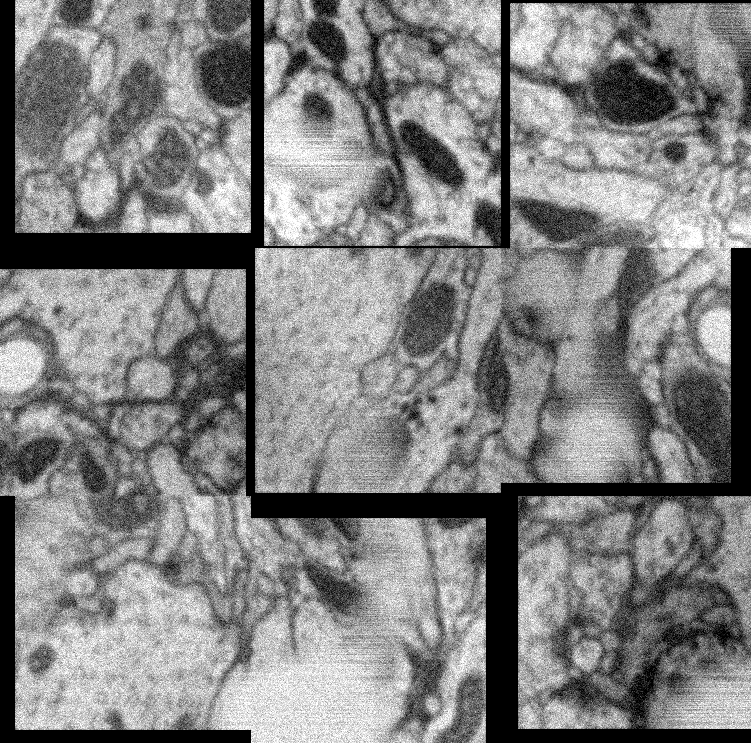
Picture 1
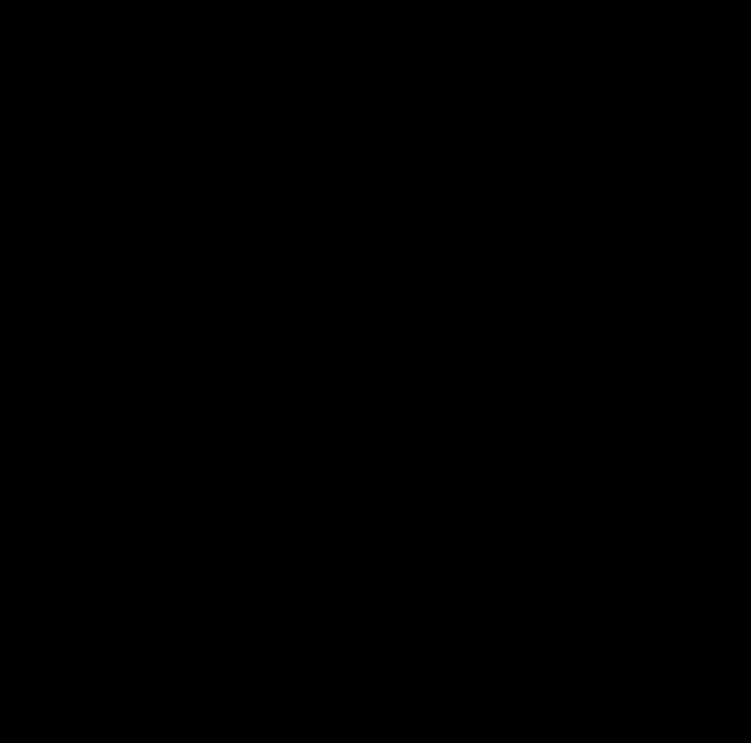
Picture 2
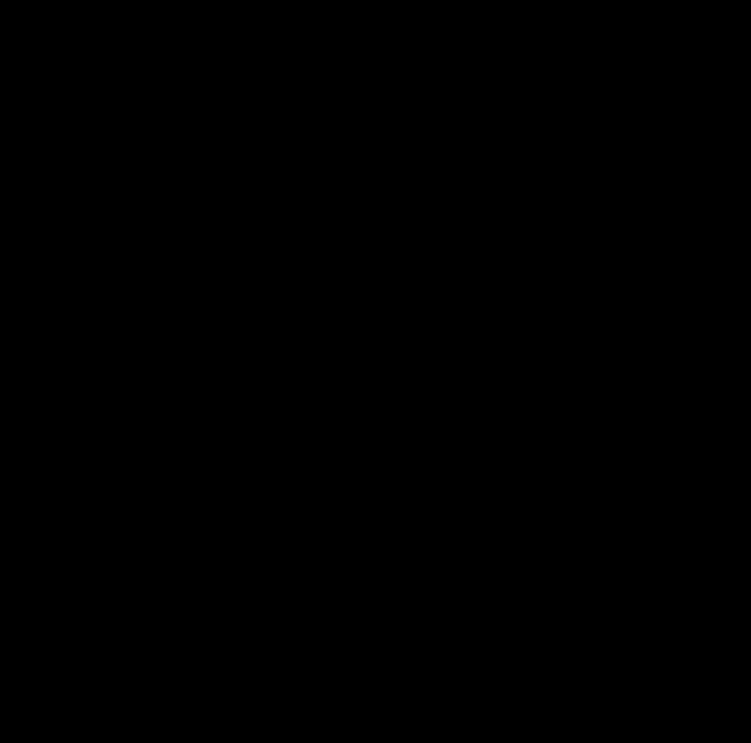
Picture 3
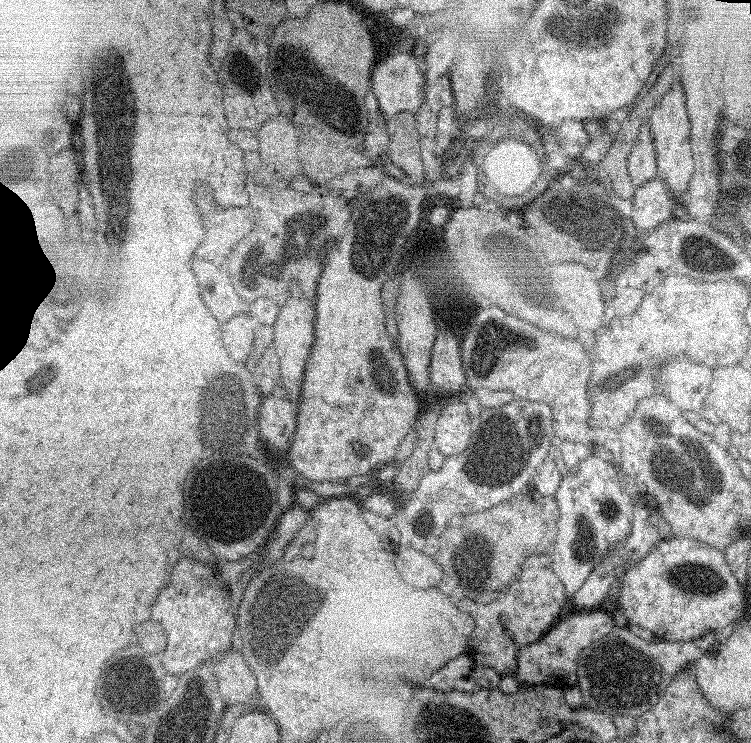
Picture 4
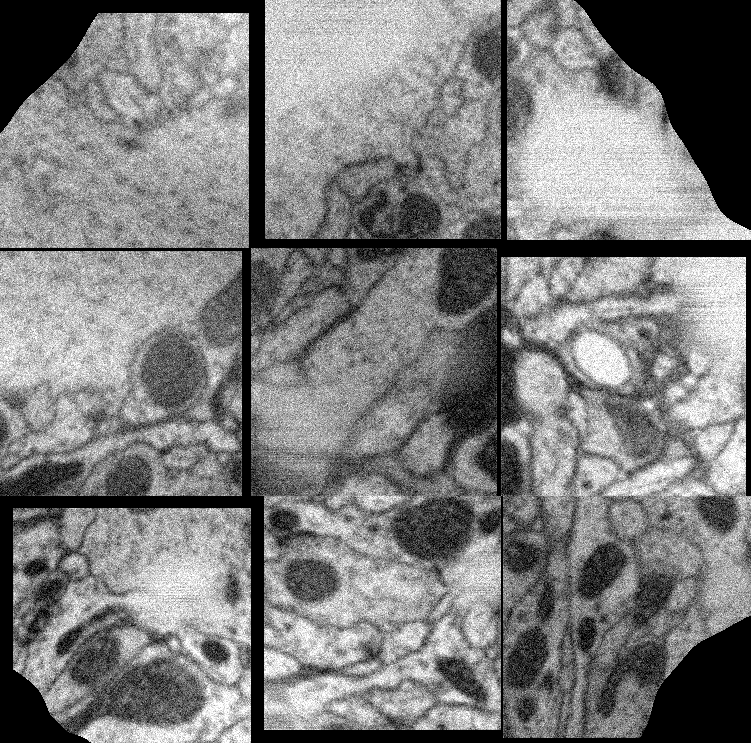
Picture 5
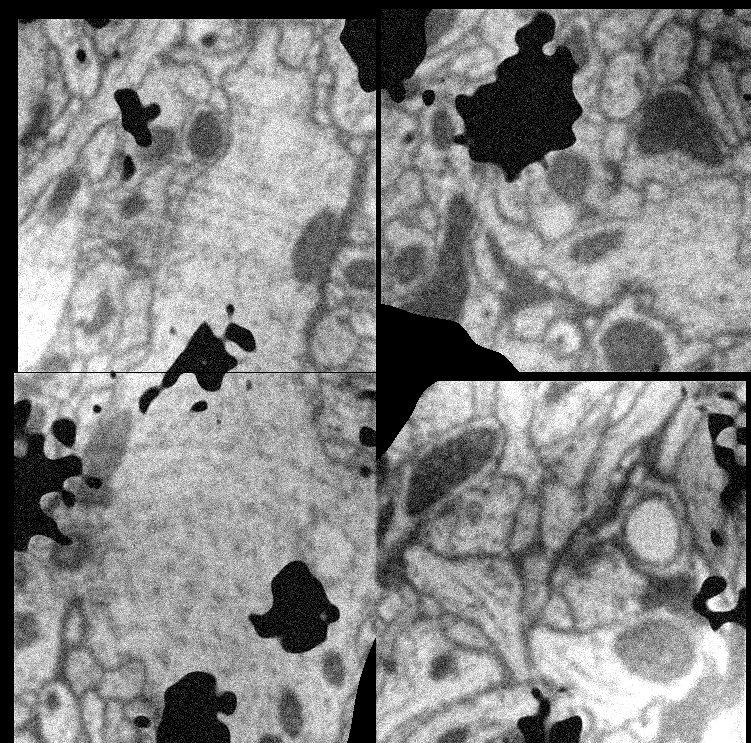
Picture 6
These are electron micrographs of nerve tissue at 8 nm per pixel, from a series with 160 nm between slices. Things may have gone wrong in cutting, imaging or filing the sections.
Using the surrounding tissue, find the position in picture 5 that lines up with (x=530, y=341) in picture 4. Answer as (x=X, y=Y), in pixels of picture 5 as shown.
(x=525, y=479)

